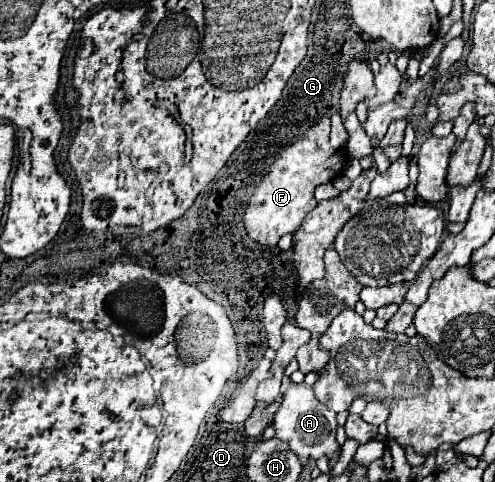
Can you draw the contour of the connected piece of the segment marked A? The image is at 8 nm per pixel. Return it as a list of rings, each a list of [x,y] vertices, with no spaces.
[[[291,383],[283,395],[283,403],[279,407],[279,411],[275,413],[273,419],[273,427],[275,427],[275,437],[289,443],[291,451],[295,451],[295,455],[299,459],[319,459],[319,457],[329,457],[333,459],[341,447],[335,439],[335,429],[337,429],[337,421],[335,421],[335,413],[327,407],[323,407],[323,403],[319,403],[319,399],[315,399],[313,387],[305,385],[305,383]]]

